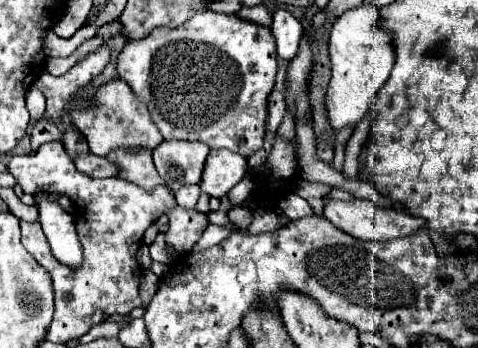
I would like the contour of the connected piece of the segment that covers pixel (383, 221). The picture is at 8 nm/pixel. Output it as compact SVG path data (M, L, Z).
M332 200L326 204L324 208L324 216L334 222L336 228L352 234L358 240L374 240L374 242L384 242L384 240L394 240L394 238L402 238L406 234L412 234L414 230L418 230L420 226L424 226L424 222L418 222L418 218L410 218L406 212L402 210L392 210L392 208L380 208L370 200L350 200L350 202L342 202L342 200Z

